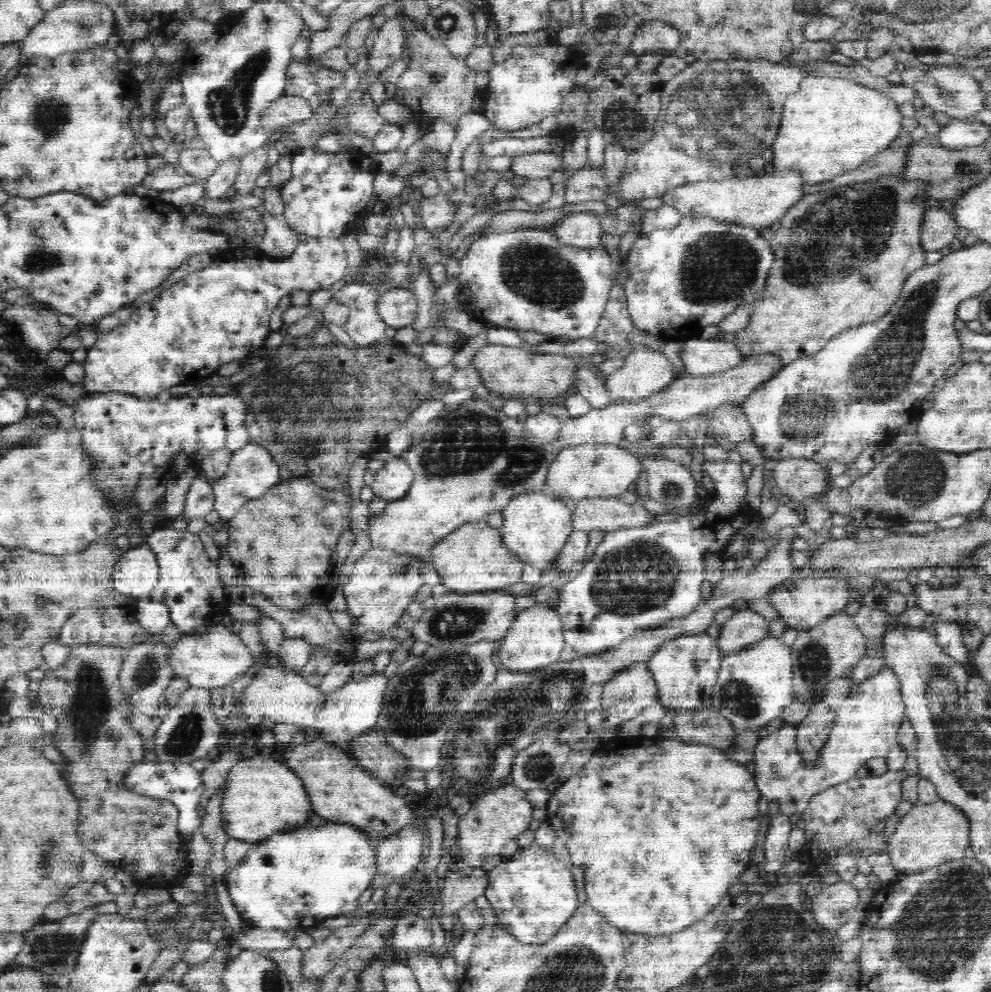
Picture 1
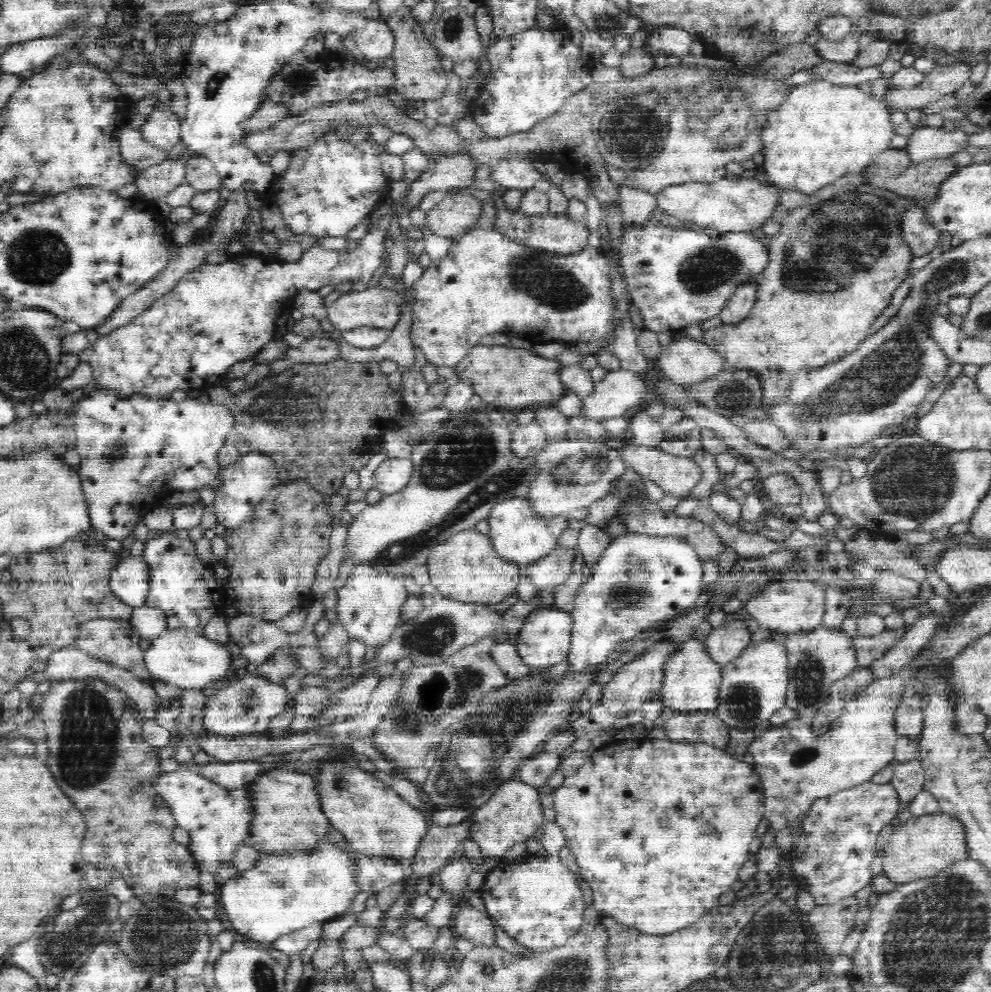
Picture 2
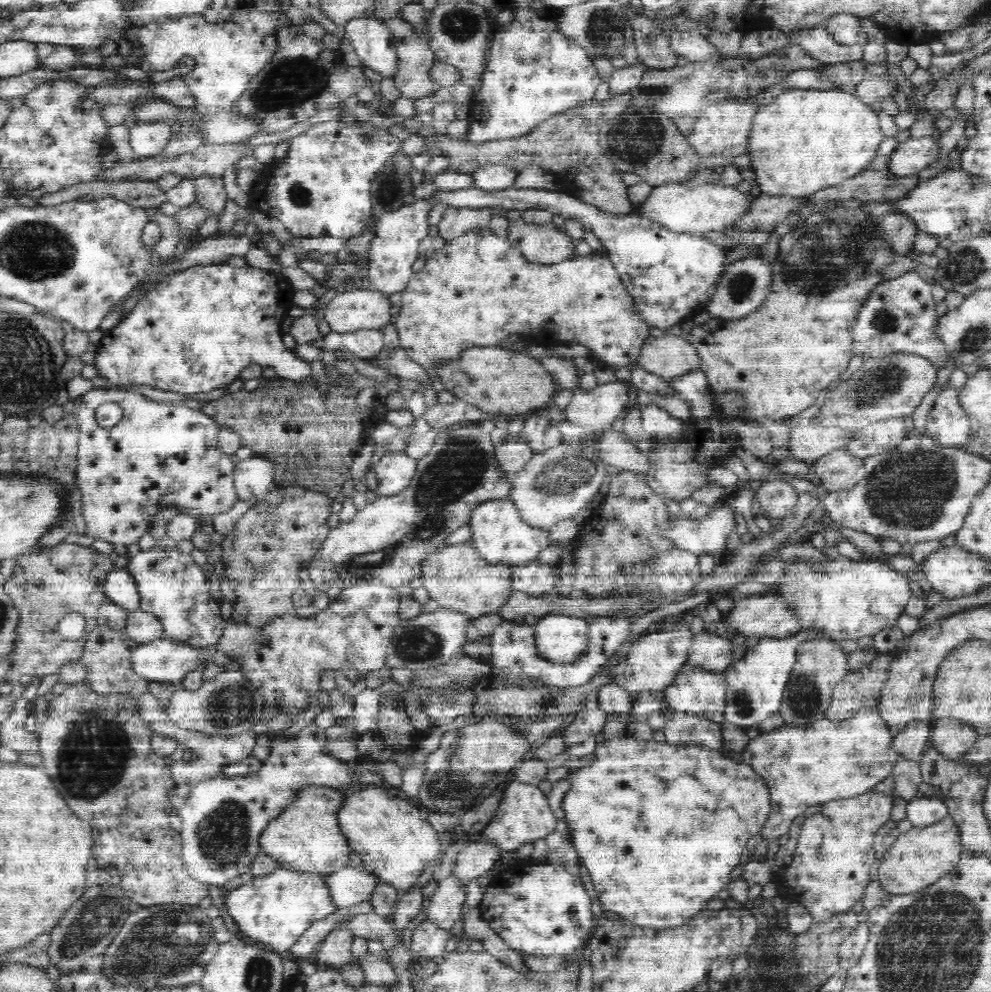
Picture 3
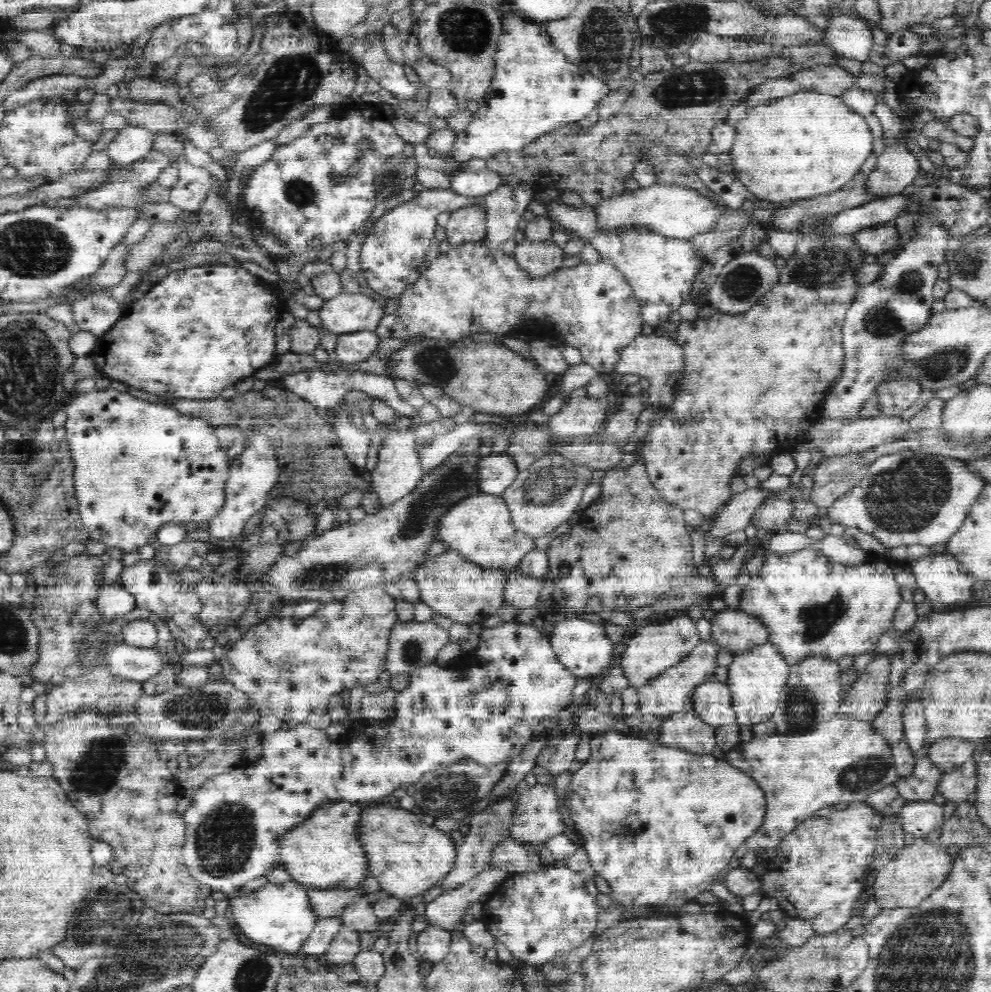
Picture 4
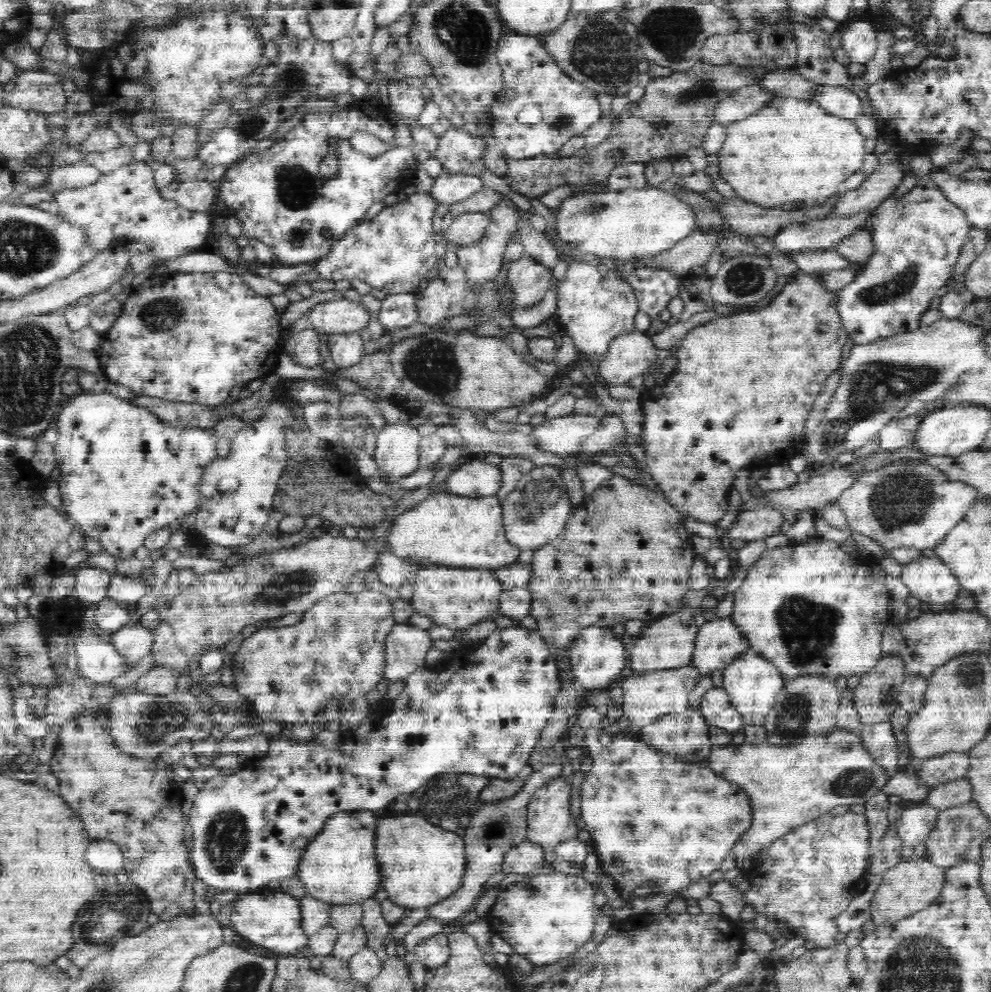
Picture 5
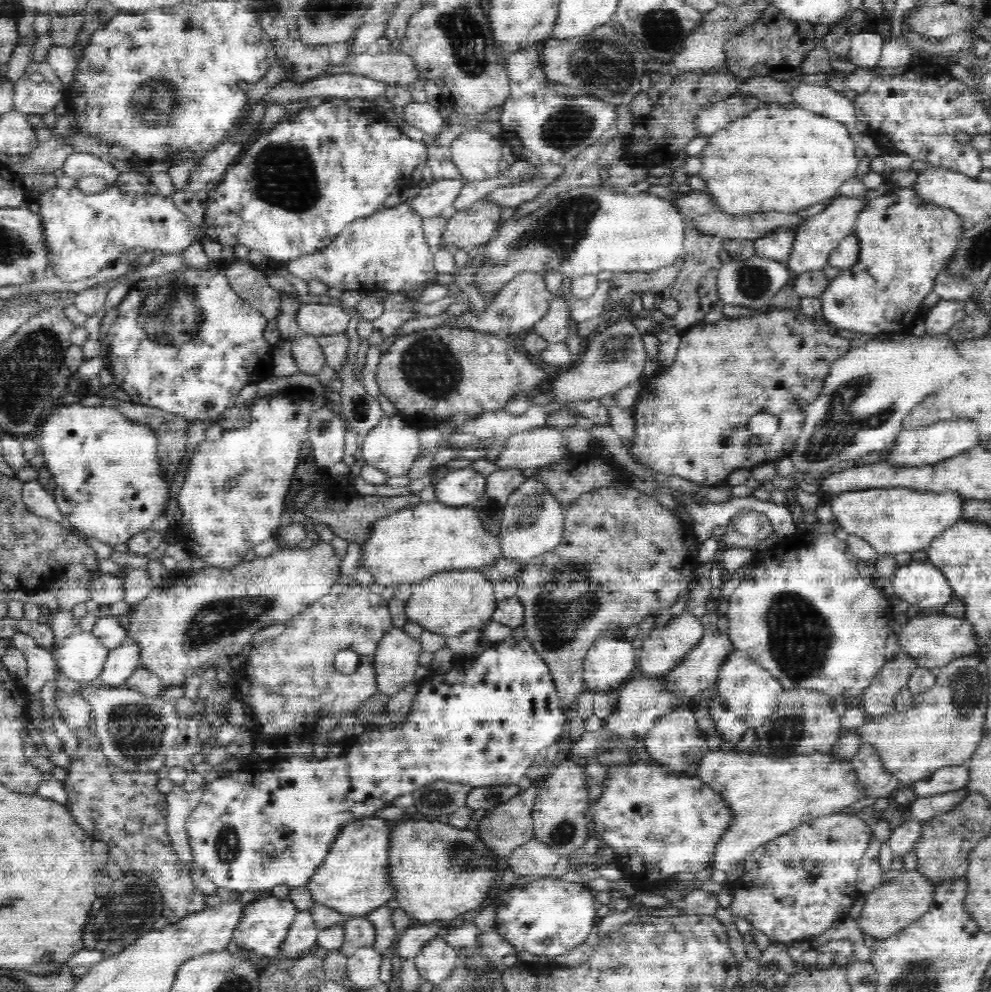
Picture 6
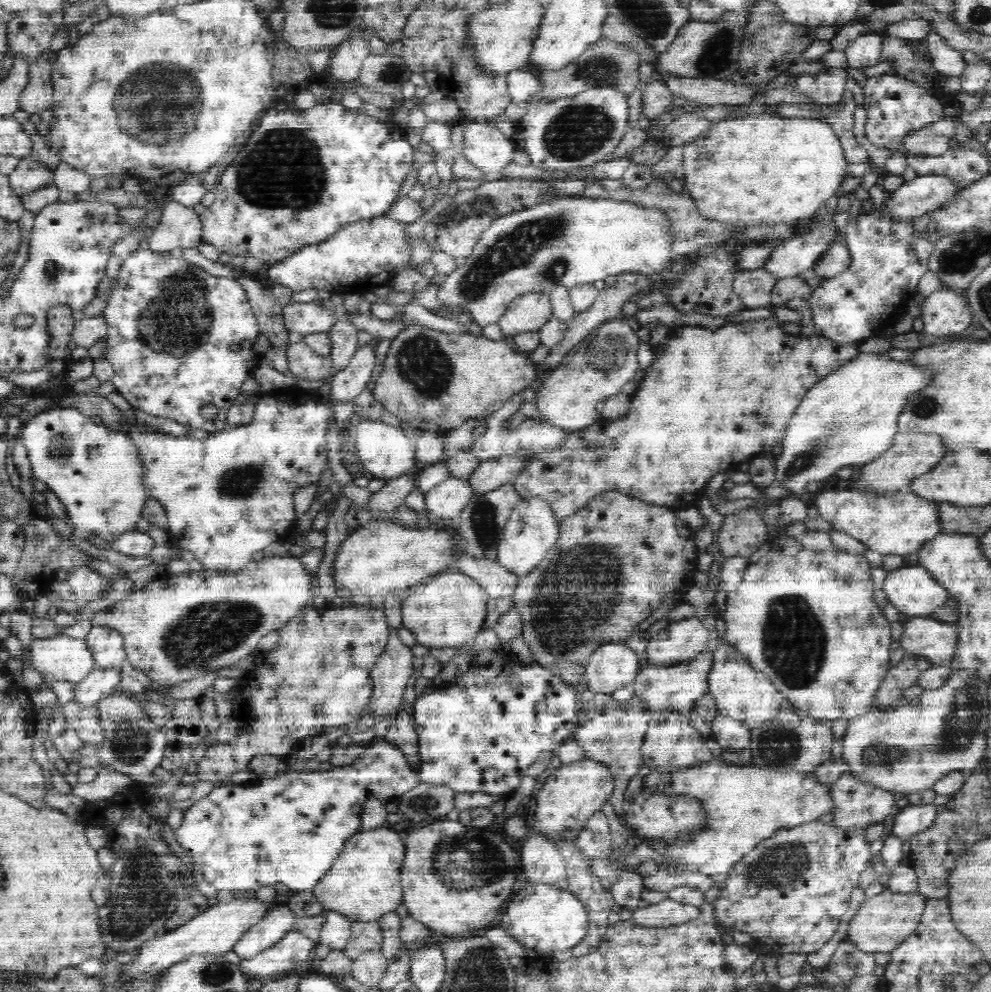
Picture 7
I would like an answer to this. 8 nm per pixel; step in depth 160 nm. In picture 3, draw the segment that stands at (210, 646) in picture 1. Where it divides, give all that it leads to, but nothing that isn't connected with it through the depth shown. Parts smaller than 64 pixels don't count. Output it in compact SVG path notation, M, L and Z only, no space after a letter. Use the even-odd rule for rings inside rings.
M158 638L145 643L139 643L136 648L132 648L132 663L134 671L148 681L170 683L180 685L185 676L195 670L206 670L208 660L214 657L213 652L206 651L204 646L194 646L191 642L182 642L175 638Z

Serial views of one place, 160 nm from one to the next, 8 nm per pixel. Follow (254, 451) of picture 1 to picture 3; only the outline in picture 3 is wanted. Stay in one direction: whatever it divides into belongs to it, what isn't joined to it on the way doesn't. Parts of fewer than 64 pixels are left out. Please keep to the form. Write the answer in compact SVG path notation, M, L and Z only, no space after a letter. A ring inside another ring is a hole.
M254 455L235 464L233 481L236 491L234 504L228 510L213 515L215 530L225 536L231 534L239 520L275 487L274 466L272 462Z

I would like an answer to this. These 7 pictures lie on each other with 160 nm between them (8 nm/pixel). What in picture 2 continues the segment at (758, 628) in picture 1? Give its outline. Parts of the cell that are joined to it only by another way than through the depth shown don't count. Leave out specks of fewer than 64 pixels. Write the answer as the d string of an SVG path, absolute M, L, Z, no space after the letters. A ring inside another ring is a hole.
M735 616L730 621L724 621L719 627L712 628L705 643L713 660L724 666L733 658L740 656L752 643L754 630L748 628L748 625L748 621Z

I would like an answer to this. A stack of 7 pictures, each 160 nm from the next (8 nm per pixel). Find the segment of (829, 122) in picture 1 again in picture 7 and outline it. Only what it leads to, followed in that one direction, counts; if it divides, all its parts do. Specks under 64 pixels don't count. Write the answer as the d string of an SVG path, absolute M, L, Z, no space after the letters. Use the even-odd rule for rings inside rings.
M748 114L748 116L735 117L726 120L721 120L712 126L712 130L708 134L696 137L683 147L683 163L680 166L684 169L685 186L694 197L695 205L698 207L700 214L708 218L715 218L720 222L730 222L732 224L747 224L753 225L776 225L784 224L786 226L800 225L813 217L814 212L821 204L824 204L828 199L837 196L842 182L851 176L851 164L846 160L844 148L828 122L824 122L823 118L782 118L777 114Z

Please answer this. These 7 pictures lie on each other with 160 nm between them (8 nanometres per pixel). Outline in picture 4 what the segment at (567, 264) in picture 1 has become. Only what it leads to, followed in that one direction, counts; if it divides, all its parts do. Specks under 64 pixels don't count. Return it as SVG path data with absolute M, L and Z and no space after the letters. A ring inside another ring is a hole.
M487 239L483 240L468 240L468 242L462 242L456 246L451 246L446 253L442 253L437 258L431 259L430 266L421 269L420 277L416 282L408 284L406 290L402 294L398 295L398 306L394 315L386 315L378 328L375 330L381 338L399 338L406 341L407 346L414 346L414 344L420 344L424 340L440 340L454 346L462 345L470 342L469 338L471 334L480 334L480 332L490 332L492 334L503 335L515 335L524 336L530 334L536 334L536 339L549 340L549 339L561 339L563 344L571 345L581 352L583 362L591 364L600 373L607 373L615 370L615 364L623 357L623 352L636 338L642 335L642 326L644 326L644 319L641 315L640 301L634 296L634 291L630 288L626 279L622 276L622 273L610 263L606 261L600 261L595 263L582 263L576 264L576 266L570 266L569 268L558 268L550 272L550 274L544 274L544 276L534 276L530 274L524 267L519 265L515 255L504 252L502 247L492 248L489 246Z

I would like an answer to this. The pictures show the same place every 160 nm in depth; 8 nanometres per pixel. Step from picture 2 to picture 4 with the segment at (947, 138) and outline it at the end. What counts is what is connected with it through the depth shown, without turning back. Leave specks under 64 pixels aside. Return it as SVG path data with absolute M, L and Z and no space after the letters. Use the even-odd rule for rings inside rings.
M897 143L894 146L886 147L879 156L877 167L868 175L868 191L872 191L874 195L880 195L882 198L901 194L907 186L913 185L916 178L922 173L918 156L906 146Z

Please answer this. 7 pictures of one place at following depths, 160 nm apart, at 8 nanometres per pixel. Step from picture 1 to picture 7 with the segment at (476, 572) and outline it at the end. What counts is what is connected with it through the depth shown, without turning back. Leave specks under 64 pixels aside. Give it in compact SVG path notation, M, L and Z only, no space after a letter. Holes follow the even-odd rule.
M454 568L412 588L411 595L402 603L403 627L416 636L417 644L428 648L463 646L484 628L489 598L475 578Z

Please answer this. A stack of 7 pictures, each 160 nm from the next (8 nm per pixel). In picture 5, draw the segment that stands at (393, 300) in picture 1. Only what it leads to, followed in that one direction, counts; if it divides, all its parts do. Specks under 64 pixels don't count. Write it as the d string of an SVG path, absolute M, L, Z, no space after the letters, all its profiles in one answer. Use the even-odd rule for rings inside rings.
M334 298L330 302L317 304L308 314L311 326L318 333L328 335L353 333L366 329L371 312L360 300Z

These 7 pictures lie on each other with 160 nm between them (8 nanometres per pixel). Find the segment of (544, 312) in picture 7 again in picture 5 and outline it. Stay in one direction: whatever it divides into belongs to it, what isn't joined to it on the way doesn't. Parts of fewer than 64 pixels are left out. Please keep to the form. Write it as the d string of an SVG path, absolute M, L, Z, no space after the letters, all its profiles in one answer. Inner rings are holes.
M522 253L520 258L511 262L507 278L515 290L517 304L520 308L525 308L544 297L555 276L552 268Z

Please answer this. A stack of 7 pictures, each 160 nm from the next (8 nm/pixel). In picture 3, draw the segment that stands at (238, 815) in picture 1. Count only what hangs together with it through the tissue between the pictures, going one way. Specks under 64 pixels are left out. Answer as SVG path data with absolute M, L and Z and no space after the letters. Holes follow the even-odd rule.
M304 784L298 788L280 814L262 830L258 845L260 850L271 856L277 865L292 870L320 870L322 874L333 873L334 870L347 865L349 846L340 829L335 816L342 800L342 790L321 784Z

